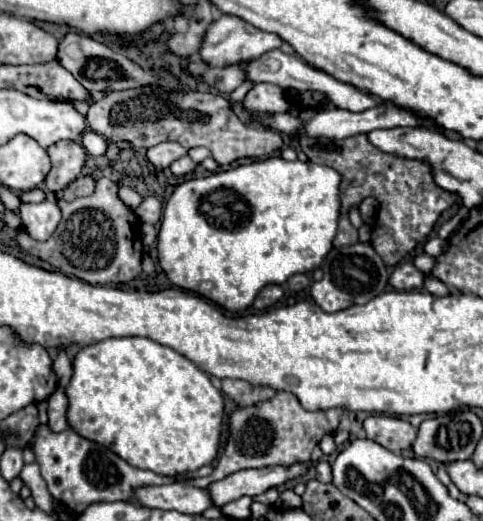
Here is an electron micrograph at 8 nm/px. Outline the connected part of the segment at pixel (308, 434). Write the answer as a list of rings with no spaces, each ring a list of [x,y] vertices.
[[[277,392],[271,400],[265,400],[265,402],[259,402],[255,406],[249,406],[249,408],[237,408],[231,418],[229,418],[229,438],[227,438],[227,446],[213,470],[211,476],[207,478],[189,478],[187,484],[191,486],[199,486],[199,488],[205,488],[209,486],[211,482],[217,482],[217,480],[223,480],[225,476],[233,474],[233,472],[239,472],[239,470],[245,470],[245,468],[265,468],[265,466],[291,466],[295,462],[311,462],[311,452],[313,448],[319,444],[319,440],[325,436],[325,434],[333,434],[339,426],[339,420],[343,416],[343,410],[341,408],[329,408],[329,410],[315,410],[315,412],[309,412],[305,410],[299,400],[291,394],[291,392]]]

